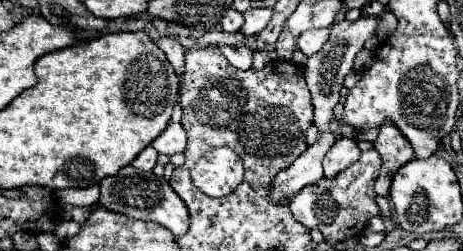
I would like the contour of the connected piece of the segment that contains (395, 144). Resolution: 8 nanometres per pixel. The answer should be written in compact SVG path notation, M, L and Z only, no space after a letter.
M384 121L384 125L380 125L380 133L374 141L374 149L382 157L382 169L374 183L374 191L376 191L376 195L386 197L394 173L406 161L414 159L414 149L412 149L410 141L402 135L402 131L392 121Z

